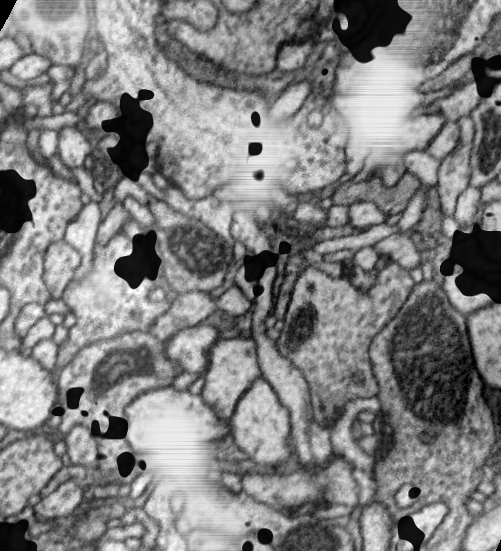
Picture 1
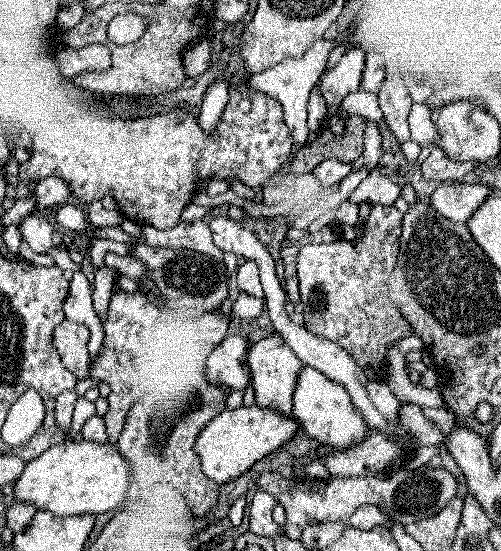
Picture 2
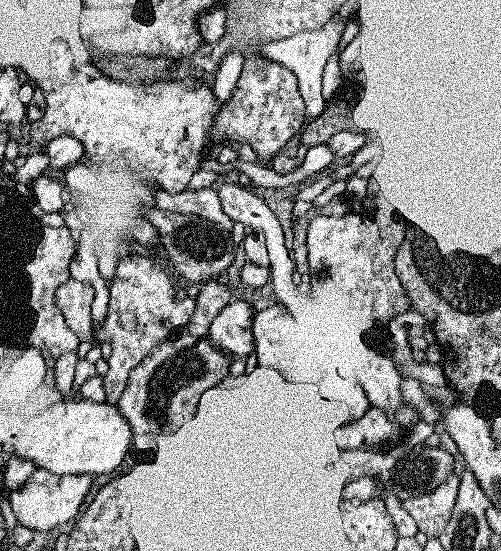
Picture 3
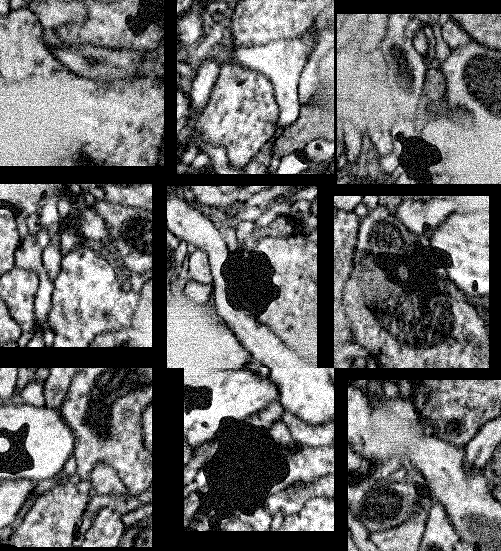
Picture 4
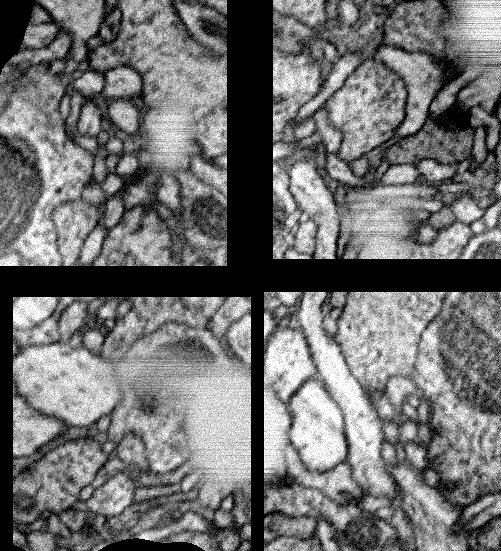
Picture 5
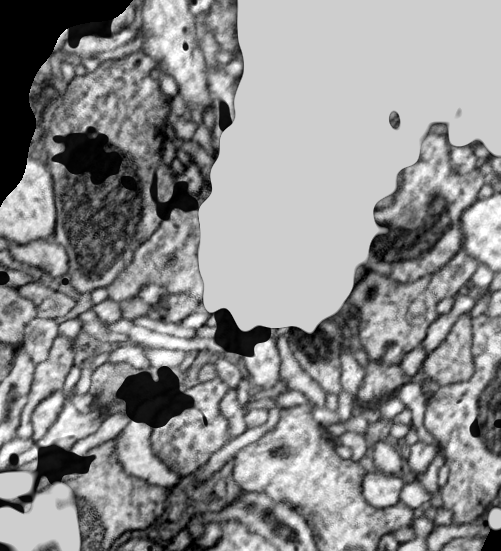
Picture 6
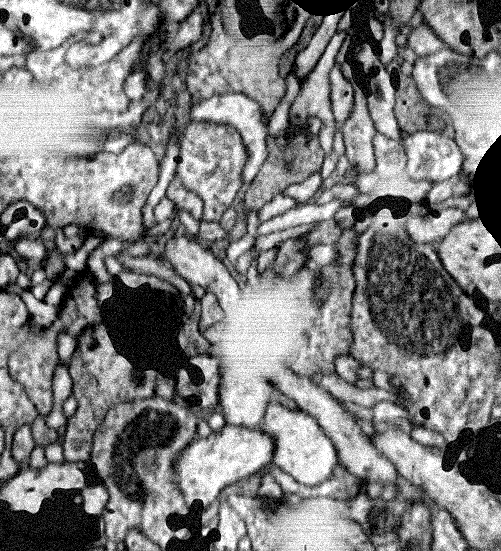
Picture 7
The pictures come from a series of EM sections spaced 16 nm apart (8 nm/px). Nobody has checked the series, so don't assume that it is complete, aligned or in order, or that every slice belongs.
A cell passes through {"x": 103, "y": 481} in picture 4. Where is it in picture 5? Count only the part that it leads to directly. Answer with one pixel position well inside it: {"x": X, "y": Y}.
{"x": 129, "y": 450}

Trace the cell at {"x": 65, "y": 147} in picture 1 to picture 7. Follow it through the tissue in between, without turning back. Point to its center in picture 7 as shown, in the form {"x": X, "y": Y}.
{"x": 7, "y": 273}

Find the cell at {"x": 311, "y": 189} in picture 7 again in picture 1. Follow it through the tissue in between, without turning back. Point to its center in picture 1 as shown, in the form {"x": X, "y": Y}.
{"x": 362, "y": 215}

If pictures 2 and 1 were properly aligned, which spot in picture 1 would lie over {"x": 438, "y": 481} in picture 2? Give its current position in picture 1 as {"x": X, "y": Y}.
{"x": 336, "y": 540}

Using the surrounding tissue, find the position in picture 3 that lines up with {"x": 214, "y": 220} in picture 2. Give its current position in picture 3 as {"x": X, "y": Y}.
{"x": 224, "y": 187}

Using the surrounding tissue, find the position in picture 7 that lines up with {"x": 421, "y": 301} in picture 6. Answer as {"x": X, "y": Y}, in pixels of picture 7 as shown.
{"x": 91, "y": 398}

